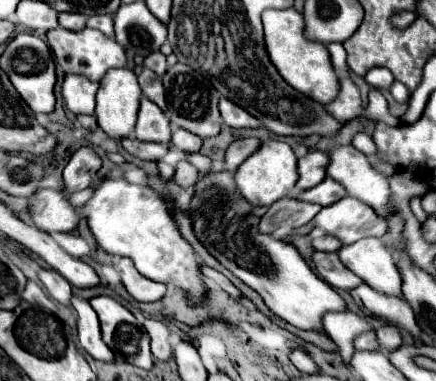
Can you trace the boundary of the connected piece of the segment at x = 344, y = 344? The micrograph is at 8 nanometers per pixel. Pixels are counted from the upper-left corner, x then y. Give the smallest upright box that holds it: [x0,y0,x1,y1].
[323,311,371,363]

